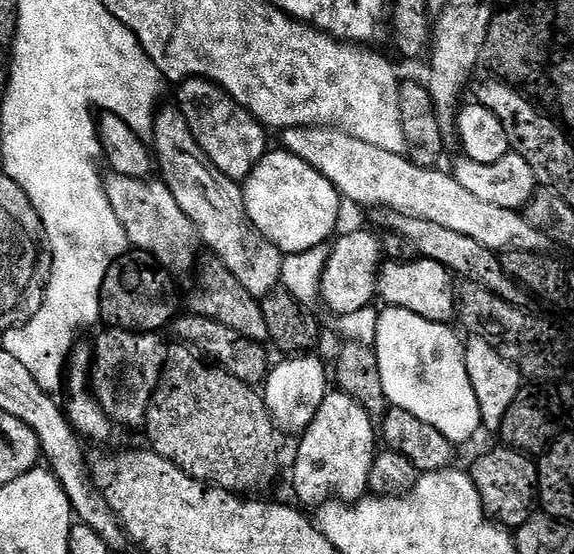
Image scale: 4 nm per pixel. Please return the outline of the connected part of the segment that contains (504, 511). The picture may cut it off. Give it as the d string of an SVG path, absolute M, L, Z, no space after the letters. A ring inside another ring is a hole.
M512 449L493 451L485 455L471 468L473 483L479 489L479 497L485 506L485 514L505 529L521 527L538 510L538 464L530 456Z

